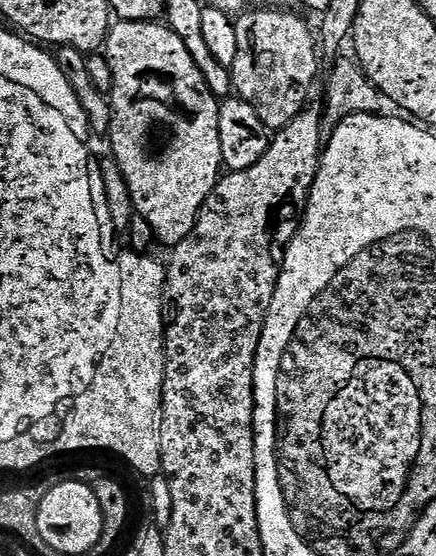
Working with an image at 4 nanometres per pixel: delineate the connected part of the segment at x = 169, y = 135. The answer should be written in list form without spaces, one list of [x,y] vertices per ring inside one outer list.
[[[122,20],[114,23],[109,29],[109,37],[105,39],[103,55],[111,66],[113,75],[113,91],[111,93],[111,103],[113,105],[113,117],[111,118],[111,130],[108,134],[108,143],[113,143],[111,156],[117,160],[119,170],[122,171],[123,178],[126,179],[130,188],[131,198],[136,208],[136,215],[147,218],[151,222],[151,230],[158,241],[161,240],[168,246],[176,246],[185,241],[193,232],[193,227],[197,224],[197,219],[201,216],[201,207],[207,202],[207,198],[215,190],[218,180],[223,175],[223,165],[221,162],[221,142],[219,140],[219,114],[221,104],[205,81],[203,74],[196,66],[196,62],[188,53],[187,46],[179,34],[173,32],[169,26],[161,22],[150,22],[148,20]]]

